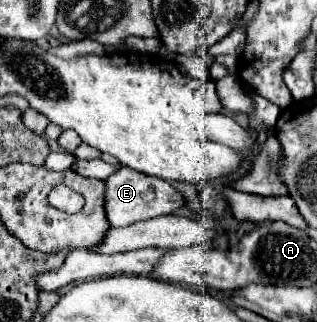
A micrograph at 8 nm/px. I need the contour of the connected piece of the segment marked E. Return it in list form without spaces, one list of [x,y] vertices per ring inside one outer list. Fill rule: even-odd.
[[[122,166],[112,176],[104,180],[104,210],[110,226],[128,226],[140,220],[150,220],[162,214],[172,214],[176,208],[184,206],[184,198],[178,190],[174,190],[168,182],[160,178],[152,178],[146,174],[140,174],[132,168]]]

